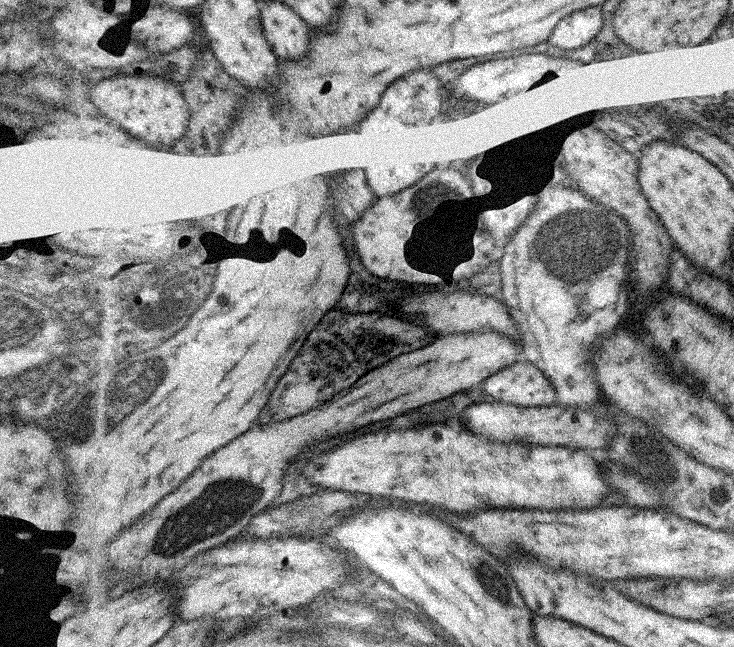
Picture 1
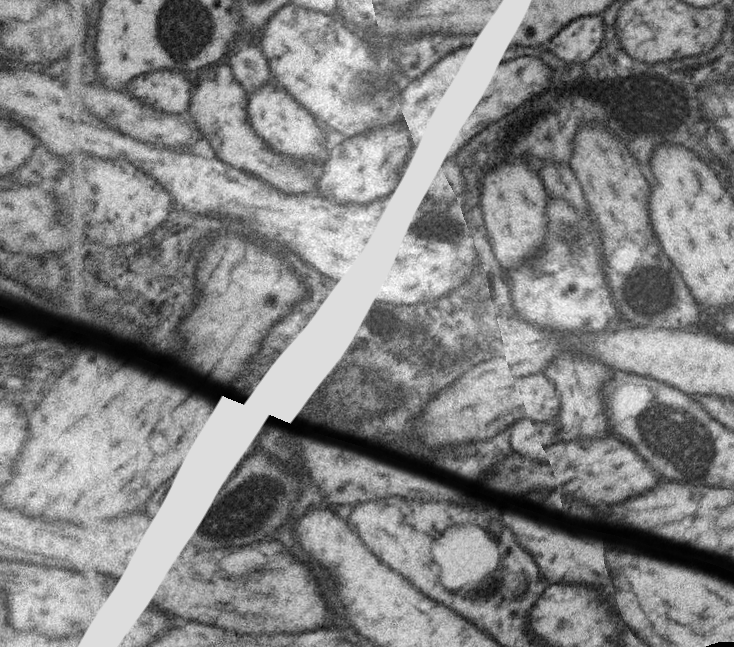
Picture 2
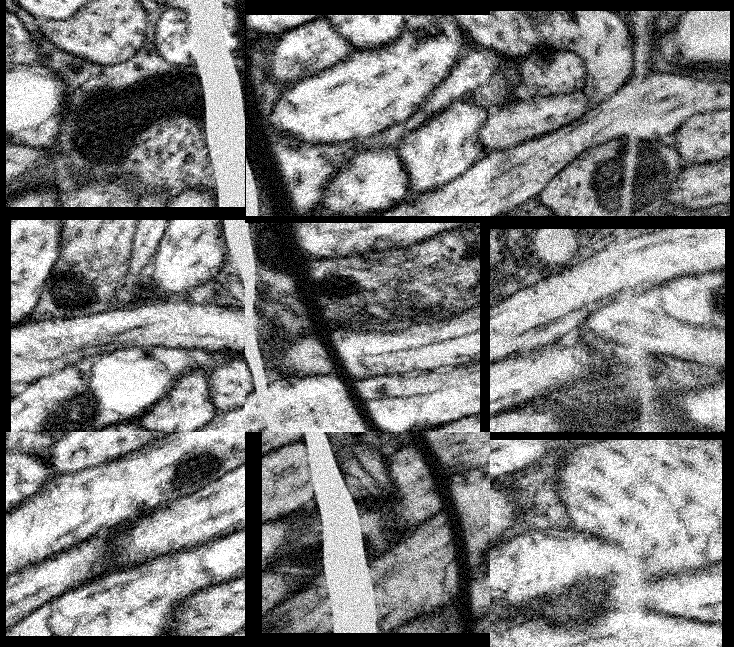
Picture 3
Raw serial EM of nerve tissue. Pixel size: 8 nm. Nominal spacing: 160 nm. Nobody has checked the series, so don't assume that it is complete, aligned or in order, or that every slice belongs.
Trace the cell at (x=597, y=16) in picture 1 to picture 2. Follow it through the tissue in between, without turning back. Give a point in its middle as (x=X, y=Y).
(x=580, y=40)

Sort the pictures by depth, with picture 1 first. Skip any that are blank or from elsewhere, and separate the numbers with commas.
1, 2, 3

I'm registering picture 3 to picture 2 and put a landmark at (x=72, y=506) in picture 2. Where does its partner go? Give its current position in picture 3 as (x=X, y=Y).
(x=654, y=509)

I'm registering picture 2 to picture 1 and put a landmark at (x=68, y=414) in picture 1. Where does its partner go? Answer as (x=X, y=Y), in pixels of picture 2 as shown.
(x=63, y=384)

